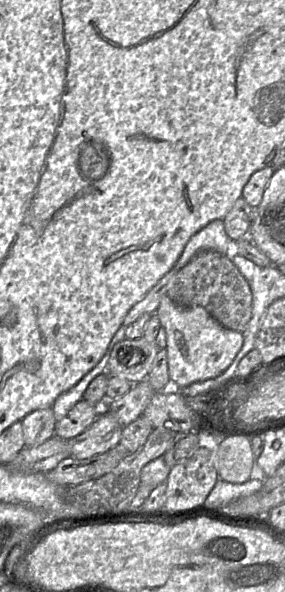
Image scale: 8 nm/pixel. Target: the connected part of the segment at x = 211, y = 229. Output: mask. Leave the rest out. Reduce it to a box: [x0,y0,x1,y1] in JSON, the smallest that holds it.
[173,220,233,270]

